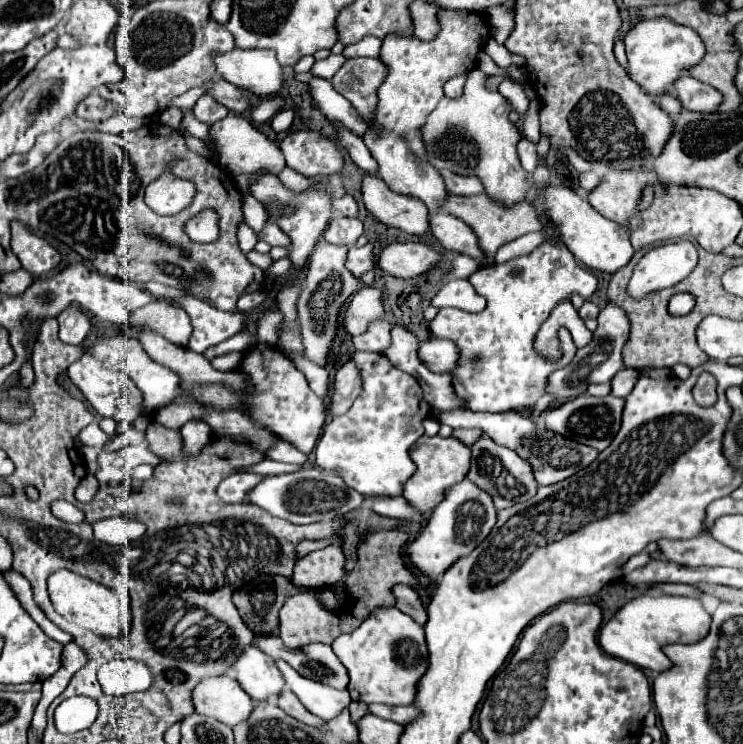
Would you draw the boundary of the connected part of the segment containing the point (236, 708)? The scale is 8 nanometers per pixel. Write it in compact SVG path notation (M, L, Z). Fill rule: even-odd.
M213 676L203 678L195 686L193 706L197 714L217 718L227 726L235 726L251 714L253 700L231 676Z

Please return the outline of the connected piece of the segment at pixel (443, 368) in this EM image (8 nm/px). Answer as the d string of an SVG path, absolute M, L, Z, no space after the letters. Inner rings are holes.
M429 338L425 342L419 342L419 360L431 370L431 372L449 372L455 368L457 360L457 348L451 344L451 340L439 340Z

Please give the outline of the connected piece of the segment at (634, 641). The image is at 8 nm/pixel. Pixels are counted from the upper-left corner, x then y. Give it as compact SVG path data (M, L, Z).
M637 596L629 600L599 632L599 644L601 648L621 658L629 664L635 664L637 668L647 668L653 672L667 670L671 666L669 658L661 652L663 644L691 644L701 640L709 632L711 616L705 612L699 598L687 598L687 596Z

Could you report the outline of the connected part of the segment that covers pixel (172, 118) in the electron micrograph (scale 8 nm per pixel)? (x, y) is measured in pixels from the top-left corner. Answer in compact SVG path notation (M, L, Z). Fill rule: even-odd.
M169 108L169 110L165 110L161 116L159 116L159 120L165 124L165 126L171 126L171 128L175 128L175 130L183 130L181 128L181 124L183 124L183 114L185 114L185 110L179 110L179 108Z

